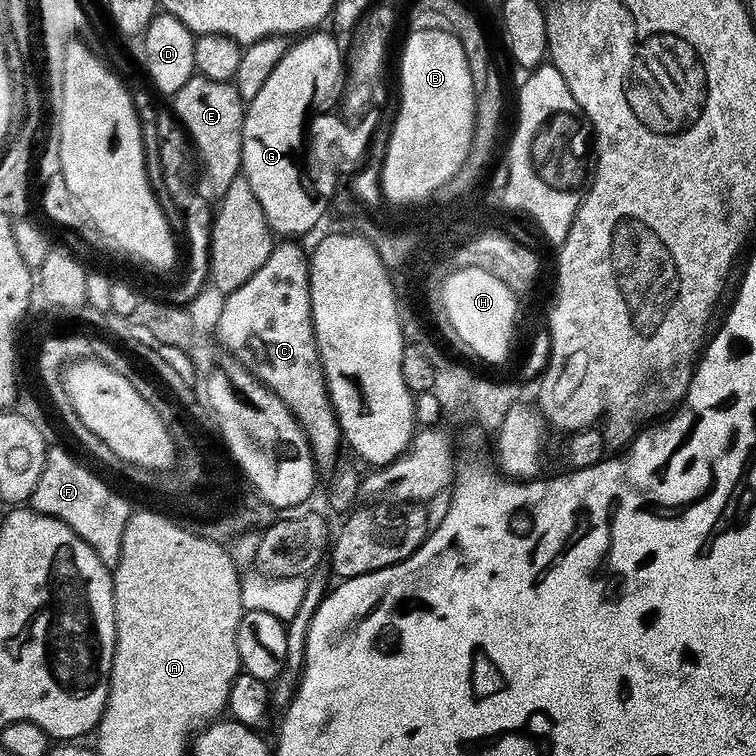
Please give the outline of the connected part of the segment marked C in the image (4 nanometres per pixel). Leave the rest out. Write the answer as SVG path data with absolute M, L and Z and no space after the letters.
M292 238L285 239L283 242L276 242L272 245L272 252L269 257L266 258L266 262L262 266L258 267L258 270L254 271L254 274L247 278L246 282L242 283L242 286L238 286L236 290L225 295L223 297L224 305L220 308L220 313L216 316L216 336L220 339L220 348L223 351L229 352L232 356L236 356L238 362L243 364L249 373L257 381L263 383L269 390L273 391L290 409L293 416L296 417L296 421L300 423L301 428L304 429L305 436L308 437L308 444L312 448L313 457L321 469L337 467L336 455L340 452L340 446L342 448L342 437L340 433L339 422L336 418L336 412L332 408L331 398L328 393L328 385L325 383L323 362L320 360L319 347L316 344L315 326L312 321L312 291L310 290L310 278L308 277L308 270L310 267L310 256L307 251L303 252L299 248L297 241Z

